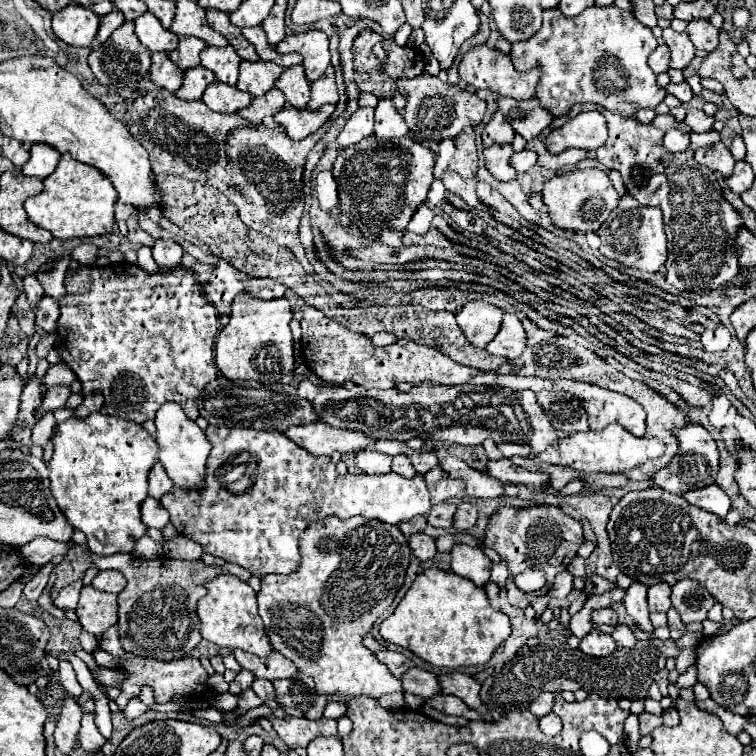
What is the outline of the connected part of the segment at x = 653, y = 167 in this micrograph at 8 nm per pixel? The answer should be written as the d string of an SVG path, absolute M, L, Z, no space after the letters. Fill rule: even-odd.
M575 104L565 116L555 118L537 140L527 142L527 150L535 152L537 164L543 168L559 170L563 166L571 166L573 162L581 162L585 158L595 158L599 164L603 164L609 170L621 172L623 184L627 192L641 204L641 206L657 206L663 212L665 218L665 232L669 240L669 258L665 262L665 278L669 284L673 284L681 292L695 292L695 294L707 294L715 288L721 288L727 284L737 272L737 252L735 252L735 238L741 224L741 218L733 208L727 204L723 198L721 186L717 184L717 178L709 168L703 164L697 164L693 154L701 146L713 146L719 142L719 132L709 130L703 134L693 132L685 122L677 122L671 114L665 116L655 116L653 122L641 124L635 122L635 118L625 118L617 112L609 112L603 106L597 104ZM597 110L607 118L609 124L609 138L607 142L597 148L597 150L577 150L577 148L567 148L559 154L551 154L545 146L545 138L561 128L565 122L575 118L582 111ZM669 128L679 128L683 132L689 132L691 144L683 152L669 152L663 148L663 136ZM697 174L697 176L695 176ZM649 182L649 186L647 186ZM697 184L697 188L695 188Z

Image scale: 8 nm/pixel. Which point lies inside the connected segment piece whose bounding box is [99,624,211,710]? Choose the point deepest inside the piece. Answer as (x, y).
(185, 677)

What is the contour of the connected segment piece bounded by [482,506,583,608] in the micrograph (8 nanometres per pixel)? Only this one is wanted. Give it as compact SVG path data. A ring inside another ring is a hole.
M503 506L499 508L497 514L491 516L491 522L487 526L482 543L487 548L493 548L501 556L501 560L507 562L509 578L505 582L505 590L507 590L509 604L517 608L527 608L533 604L535 598L547 594L555 576L563 572L571 564L571 560L577 556L577 550L583 544L583 528L581 528L581 522L563 514L563 510L557 506L535 506L525 510ZM535 566L545 572L547 584L539 592L525 594L515 586L515 576Z

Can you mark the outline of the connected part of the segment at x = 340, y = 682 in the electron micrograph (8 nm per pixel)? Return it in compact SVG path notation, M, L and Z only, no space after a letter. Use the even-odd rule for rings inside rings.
M329 516L317 524L311 524L299 536L299 550L301 564L297 572L287 576L269 574L261 578L263 586L257 602L271 646L287 656L301 674L307 674L315 680L317 694L369 696L379 700L383 694L403 692L399 678L395 678L379 660L375 660L373 652L363 646L363 636L387 616L391 610L389 604L393 602L393 594L403 584L411 558L407 538L397 526L381 524L379 520L365 520L361 516L337 520L335 516Z

